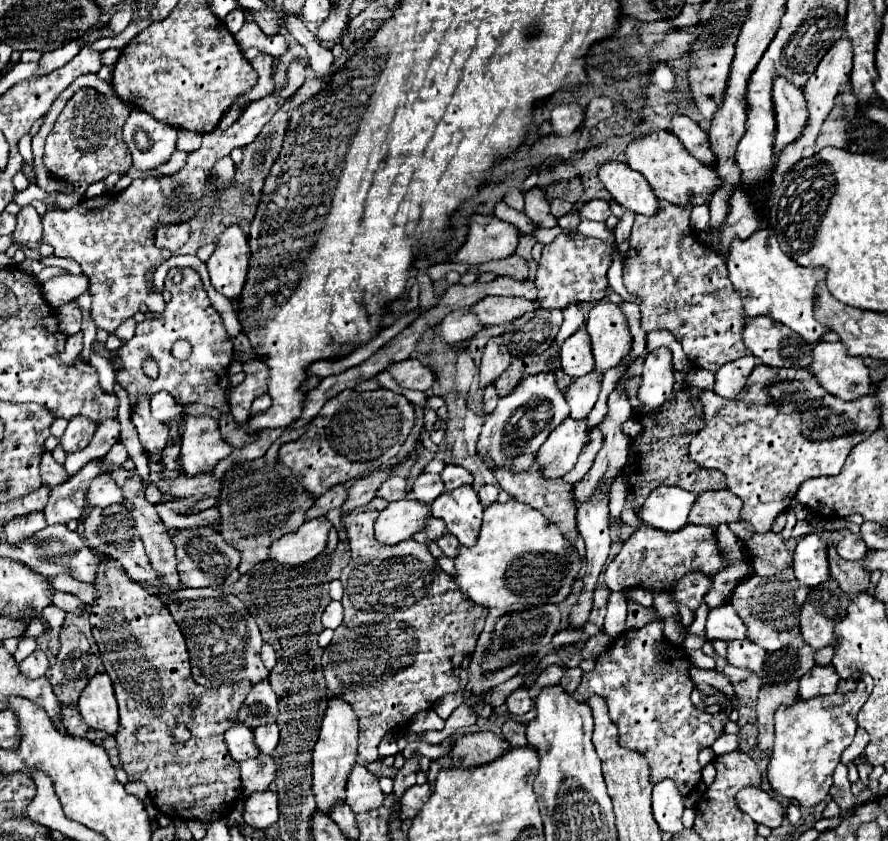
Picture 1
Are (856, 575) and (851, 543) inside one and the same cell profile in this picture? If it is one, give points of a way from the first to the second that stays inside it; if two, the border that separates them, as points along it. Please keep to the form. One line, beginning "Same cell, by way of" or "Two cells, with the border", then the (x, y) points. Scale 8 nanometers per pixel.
Two cells, with the border (836, 547), (837, 553), (842, 558), (844, 558), (844, 560), (864, 560)

